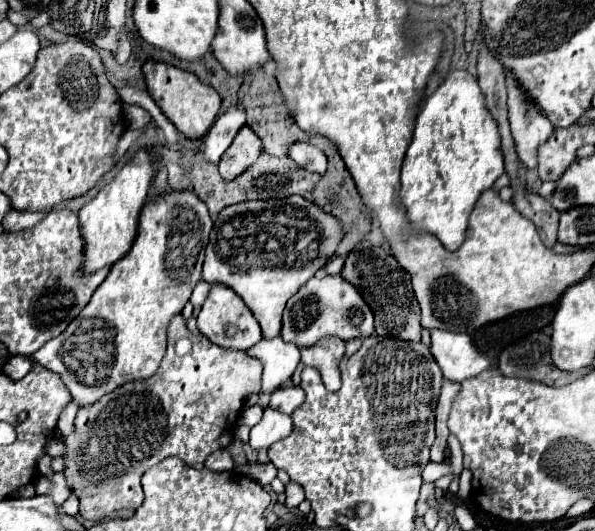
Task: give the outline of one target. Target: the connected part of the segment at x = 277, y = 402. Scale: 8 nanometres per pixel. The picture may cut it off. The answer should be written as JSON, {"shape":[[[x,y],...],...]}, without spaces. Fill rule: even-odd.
{"shape":[[[287,385],[287,387],[279,387],[279,391],[271,393],[269,407],[273,407],[275,411],[281,411],[285,415],[291,415],[303,401],[305,401],[303,389],[295,387],[295,385]]]}

